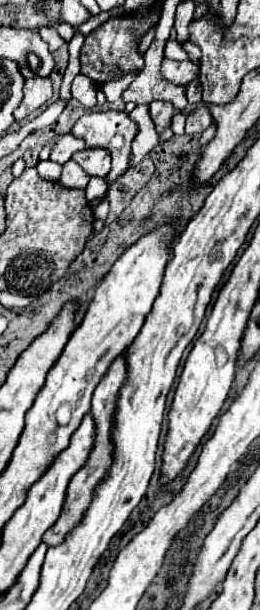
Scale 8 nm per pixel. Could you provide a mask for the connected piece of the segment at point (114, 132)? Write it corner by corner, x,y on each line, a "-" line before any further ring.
91,112
77,120
71,134
83,138
89,148
105,148
111,152
113,176
107,176
107,182
111,182
129,166
131,142
137,134
137,124
125,112

